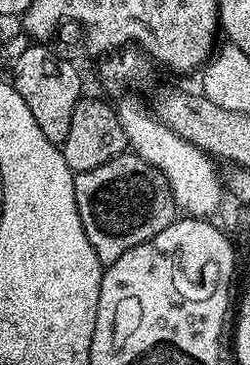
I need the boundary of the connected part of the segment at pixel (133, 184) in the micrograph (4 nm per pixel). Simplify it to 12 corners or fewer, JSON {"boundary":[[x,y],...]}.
{"boundary":[[125,153],[75,181],[101,264],[177,218],[166,177]]}

